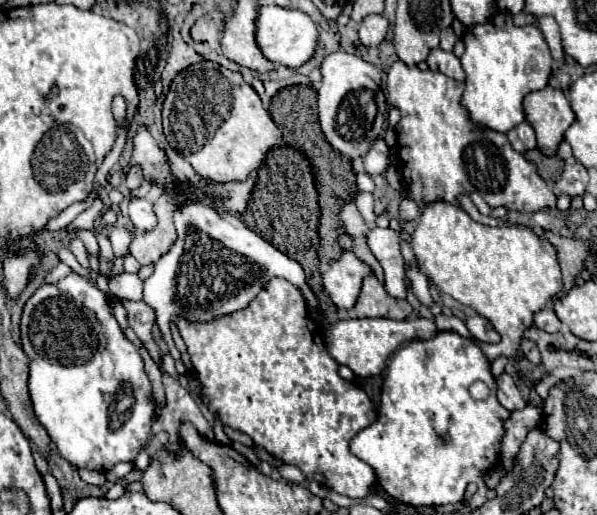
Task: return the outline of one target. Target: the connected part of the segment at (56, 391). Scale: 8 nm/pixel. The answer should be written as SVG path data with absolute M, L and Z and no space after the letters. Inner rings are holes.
M76 273L64 277L62 281L58 283L52 283L52 285L42 285L32 297L30 301L26 303L24 307L24 313L22 313L22 349L26 351L26 355L30 357L30 379L28 379L28 389L30 389L30 399L32 399L32 407L34 407L34 415L38 419L38 423L48 431L50 435L50 443L52 447L56 447L58 455L64 457L68 463L72 463L76 469L94 469L94 471L100 471L100 473L106 473L110 471L118 461L134 461L138 451L146 445L146 439L150 435L150 427L152 427L152 419L154 419L154 413L156 413L156 403L154 403L154 397L152 397L152 387L148 383L148 377L144 373L144 363L142 363L142 357L138 355L138 351L134 349L134 345L126 339L126 335L122 333L118 321L114 319L112 315L112 309L110 309L110 303L106 299L106 295L96 287L96 285L90 285L86 281L86 277L80 277ZM78 303L82 303L86 309L94 311L88 313L88 311L82 311L82 307L78 307ZM102 349L105 349L102 357ZM124 387L130 387L130 405L126 407L122 401L126 401L126 393L124 393Z

